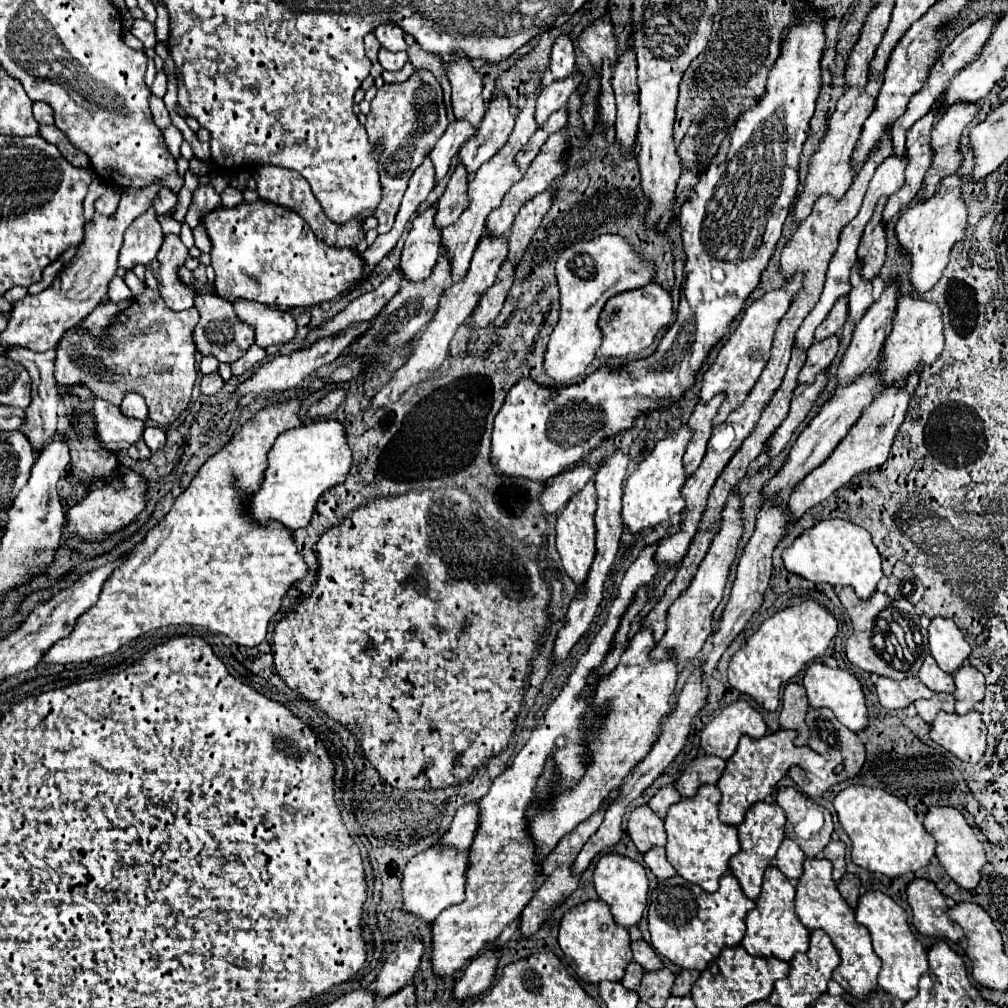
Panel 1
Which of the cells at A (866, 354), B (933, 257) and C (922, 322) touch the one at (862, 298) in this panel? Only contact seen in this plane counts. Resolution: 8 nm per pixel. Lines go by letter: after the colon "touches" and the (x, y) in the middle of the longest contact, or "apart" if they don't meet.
A: touches (865, 313)
B: apart
C: apart

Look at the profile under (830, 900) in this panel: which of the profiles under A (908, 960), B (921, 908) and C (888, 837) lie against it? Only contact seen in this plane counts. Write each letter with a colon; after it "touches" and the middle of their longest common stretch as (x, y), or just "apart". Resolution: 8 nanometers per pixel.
A: touches (871, 944)
B: apart
C: apart

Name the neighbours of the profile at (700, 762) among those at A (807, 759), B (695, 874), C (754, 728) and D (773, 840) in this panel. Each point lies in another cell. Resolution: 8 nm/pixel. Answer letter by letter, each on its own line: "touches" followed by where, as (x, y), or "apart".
A: touches (722, 772)
B: touches (698, 788)
C: touches (714, 755)
D: apart

